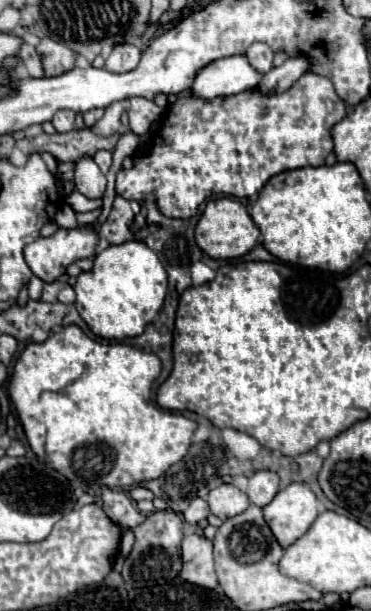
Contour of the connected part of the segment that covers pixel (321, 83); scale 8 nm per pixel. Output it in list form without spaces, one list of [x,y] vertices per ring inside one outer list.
[[[306,72],[290,90],[282,92],[282,94],[262,94],[258,88],[254,90],[244,90],[244,92],[238,92],[238,94],[232,94],[232,96],[216,96],[212,100],[206,100],[206,98],[200,98],[200,96],[194,96],[192,90],[184,90],[176,96],[176,100],[172,104],[168,104],[166,108],[166,118],[152,142],[152,146],[146,150],[146,152],[138,152],[134,156],[134,166],[130,170],[120,170],[118,176],[116,176],[116,194],[126,198],[126,200],[144,200],[148,194],[154,194],[156,196],[156,204],[158,204],[158,210],[168,216],[168,218],[192,218],[196,216],[200,204],[212,196],[234,196],[234,198],[252,198],[256,196],[264,184],[276,176],[278,172],[286,172],[286,170],[296,170],[296,168],[306,168],[306,166],[322,166],[326,156],[332,152],[332,136],[330,136],[330,128],[340,122],[342,118],[346,116],[346,104],[344,100],[336,94],[334,90],[334,84],[326,78],[326,76],[320,76],[320,74],[314,74],[314,72]]]

